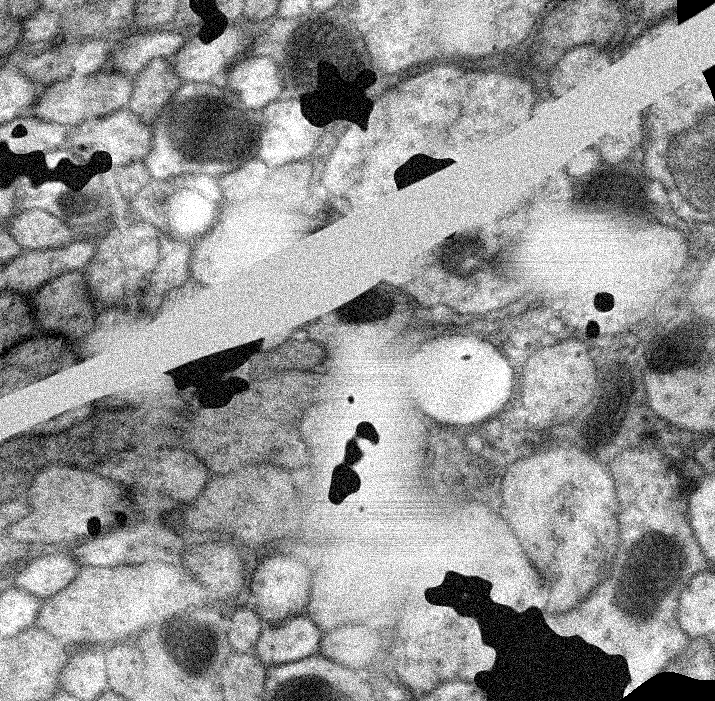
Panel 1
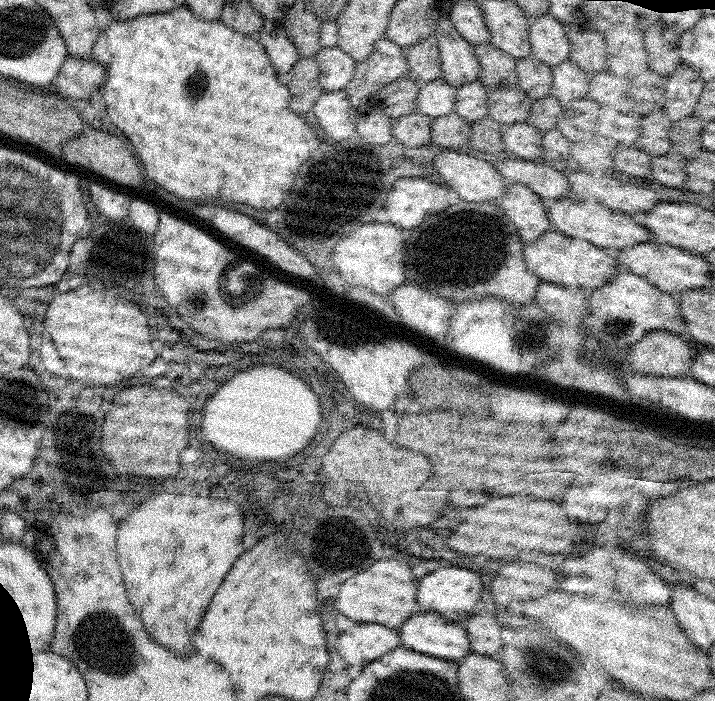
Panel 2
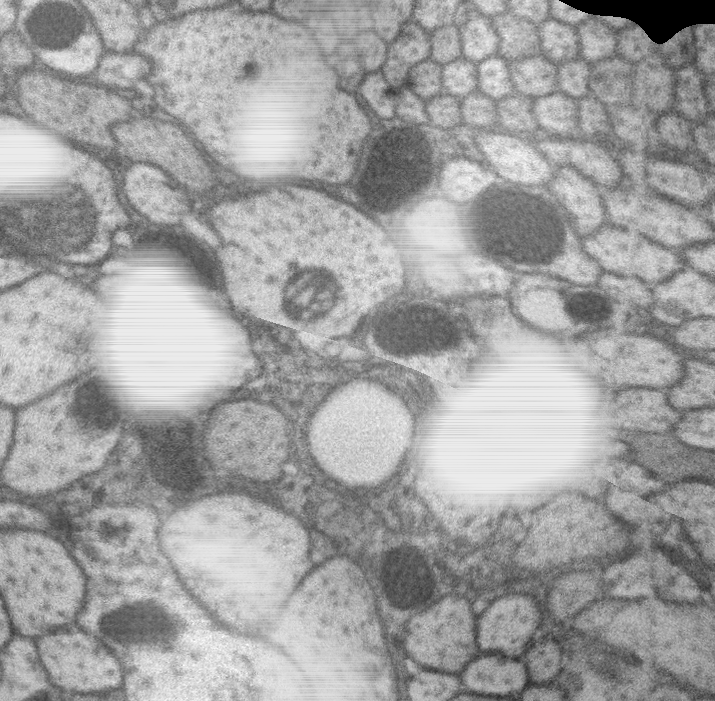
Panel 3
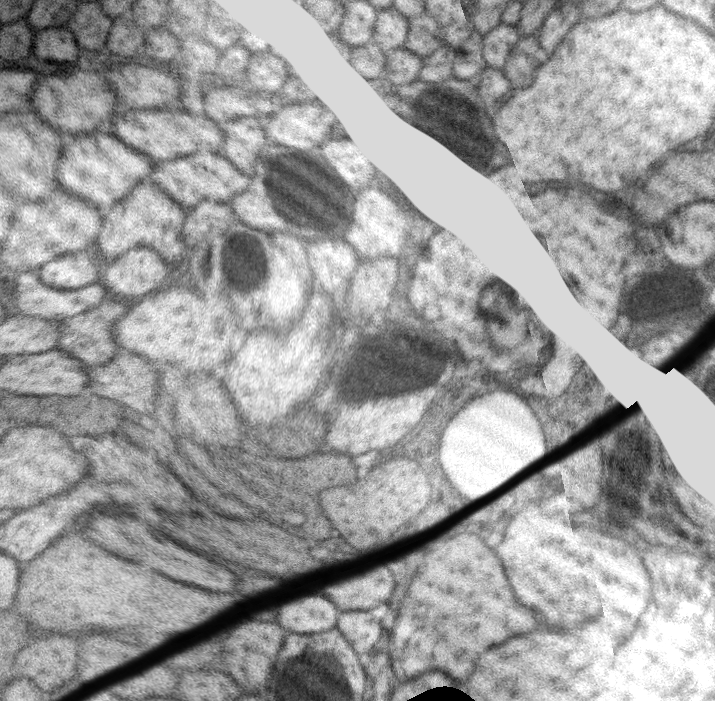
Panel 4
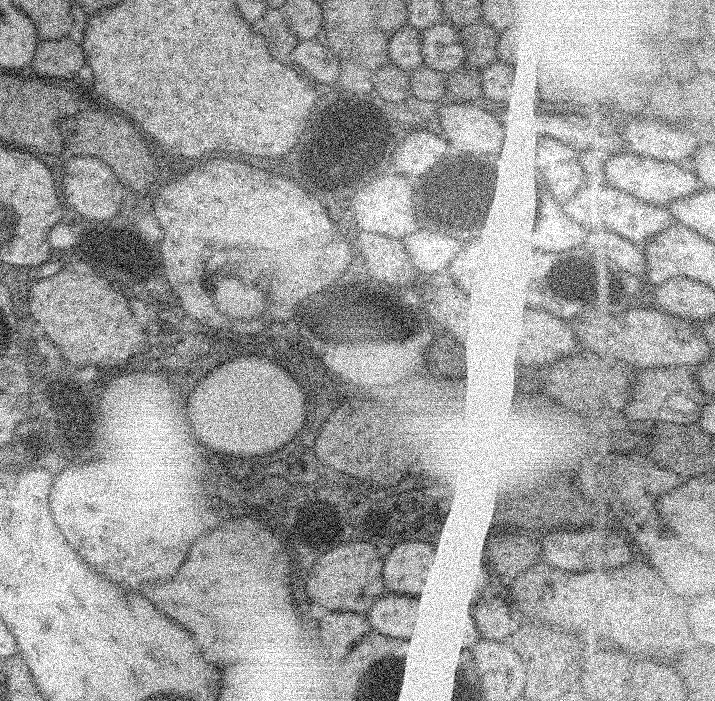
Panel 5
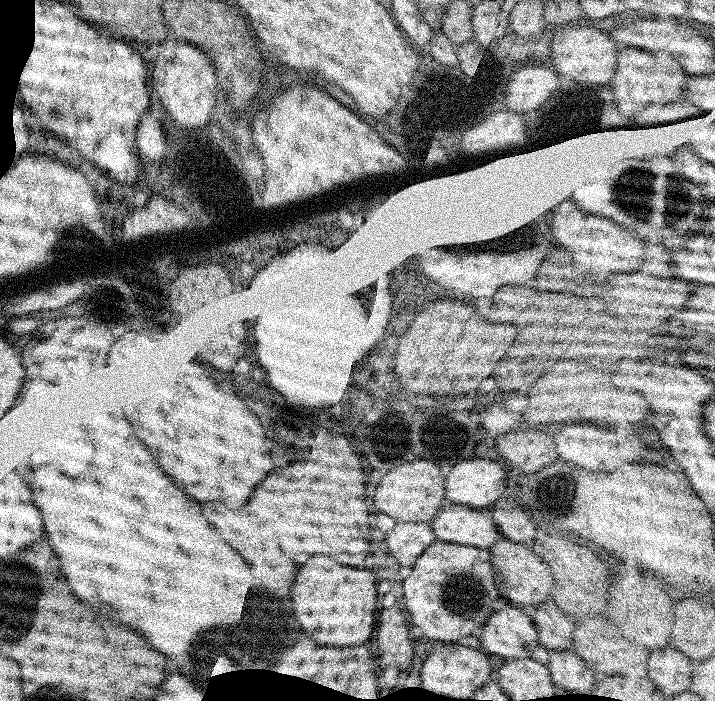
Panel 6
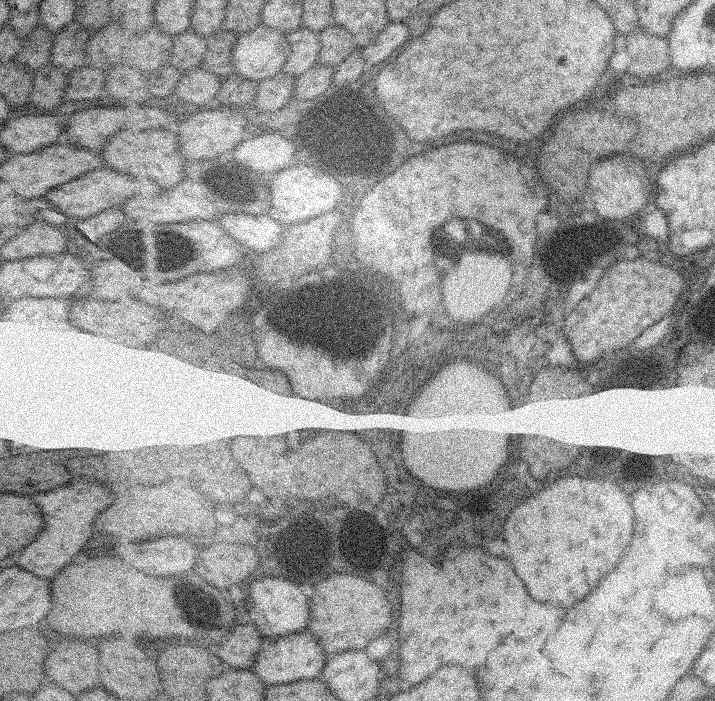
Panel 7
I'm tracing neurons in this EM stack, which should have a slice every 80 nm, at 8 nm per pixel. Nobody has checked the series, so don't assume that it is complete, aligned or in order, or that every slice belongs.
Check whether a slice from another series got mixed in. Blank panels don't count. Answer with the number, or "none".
none

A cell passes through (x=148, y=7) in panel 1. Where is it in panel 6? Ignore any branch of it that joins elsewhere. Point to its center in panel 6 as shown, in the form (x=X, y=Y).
(x=599, y=0)

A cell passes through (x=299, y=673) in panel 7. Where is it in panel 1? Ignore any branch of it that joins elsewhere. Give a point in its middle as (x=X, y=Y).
(x=287, y=643)

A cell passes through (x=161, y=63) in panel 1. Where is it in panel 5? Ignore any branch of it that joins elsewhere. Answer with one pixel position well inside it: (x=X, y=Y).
(x=558, y=164)

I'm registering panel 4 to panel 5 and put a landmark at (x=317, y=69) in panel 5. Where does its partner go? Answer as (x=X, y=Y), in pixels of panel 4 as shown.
(x=471, y=65)

